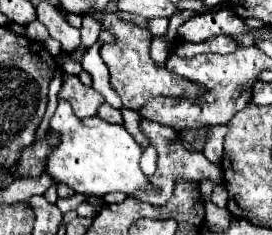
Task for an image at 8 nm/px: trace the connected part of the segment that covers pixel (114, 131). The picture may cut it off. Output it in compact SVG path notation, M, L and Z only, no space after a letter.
M59 100L57 112L49 122L49 132L59 138L59 144L49 152L45 162L45 172L51 176L53 184L47 188L45 198L55 204L58 200L57 184L67 184L75 192L105 196L109 192L133 194L135 190L153 190L149 178L139 168L141 146L131 138L131 134L123 126L107 124L99 116L79 120L69 102Z

